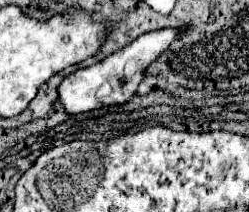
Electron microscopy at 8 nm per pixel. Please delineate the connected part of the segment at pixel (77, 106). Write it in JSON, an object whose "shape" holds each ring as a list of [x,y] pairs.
{"shape":[[[162,29],[162,31],[150,31],[134,39],[130,45],[124,49],[112,53],[110,57],[98,61],[92,67],[78,69],[76,73],[68,75],[60,85],[58,85],[58,103],[64,107],[66,113],[76,115],[76,113],[88,113],[94,109],[110,107],[110,105],[124,105],[132,95],[136,95],[136,87],[142,81],[142,75],[146,67],[158,59],[158,55],[168,49],[168,45],[174,41],[174,29]]]}

